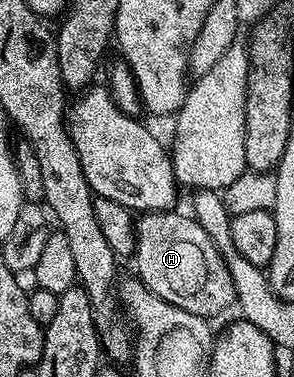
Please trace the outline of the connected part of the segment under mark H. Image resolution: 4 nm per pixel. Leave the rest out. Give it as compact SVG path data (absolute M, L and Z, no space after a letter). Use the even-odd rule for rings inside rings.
M179 212L143 213L136 220L133 258L139 272L136 274L153 295L181 307L181 311L212 319L236 304L233 275L229 275L229 267L205 227L197 224L194 216Z

